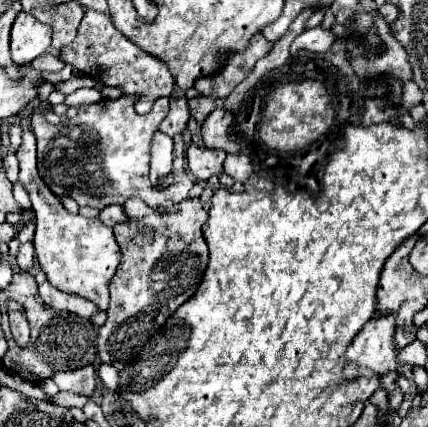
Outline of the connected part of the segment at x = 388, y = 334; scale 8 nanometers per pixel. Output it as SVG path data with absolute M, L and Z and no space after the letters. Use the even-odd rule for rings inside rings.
M378 313L372 317L372 321L368 321L368 325L364 325L364 329L356 335L356 341L352 341L352 345L348 347L348 365L344 369L344 375L348 379L354 379L358 375L358 367L368 367L382 377L382 387L386 389L388 393L388 399L390 399L390 409L388 411L396 411L394 405L400 405L404 393L398 391L398 385L396 385L396 379L398 379L398 373L396 373L396 367L398 367L398 347L396 347L396 341L394 341L394 335L396 335L396 317L392 313Z

